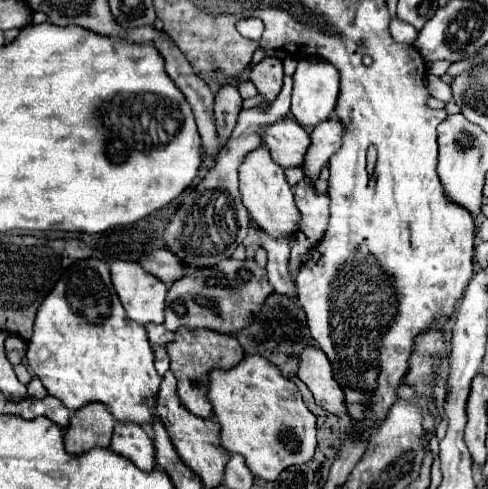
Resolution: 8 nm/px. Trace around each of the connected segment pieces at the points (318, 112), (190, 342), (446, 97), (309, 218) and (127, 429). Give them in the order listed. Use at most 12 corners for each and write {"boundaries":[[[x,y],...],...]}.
{"boundaries":[[[300,60],[292,114],[304,128],[328,120],[340,92],[338,70]],[[176,330],[166,346],[178,396],[202,418],[210,370],[230,370],[244,358],[234,336]],[[428,76],[428,92],[450,102],[452,92],[438,76]],[[312,182],[292,186],[300,230],[318,244],[328,228],[330,198]],[[116,424],[110,450],[142,472],[156,448],[142,426]]]}

